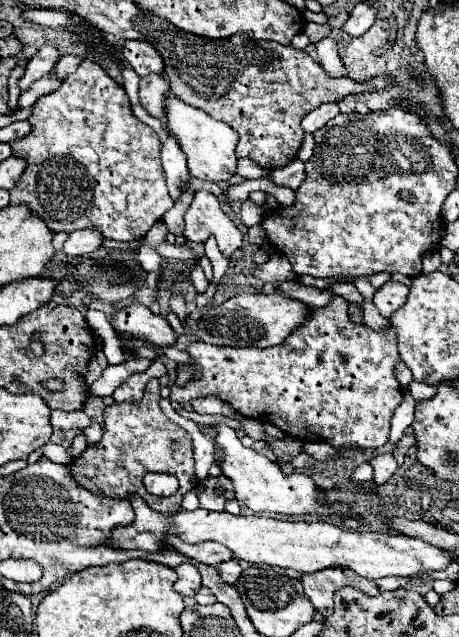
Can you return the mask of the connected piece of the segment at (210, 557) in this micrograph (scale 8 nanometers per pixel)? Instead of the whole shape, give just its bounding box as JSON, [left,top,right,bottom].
[167,538,231,566]

